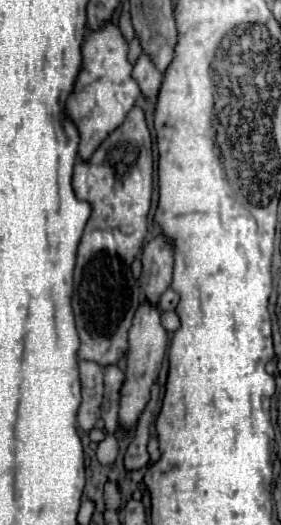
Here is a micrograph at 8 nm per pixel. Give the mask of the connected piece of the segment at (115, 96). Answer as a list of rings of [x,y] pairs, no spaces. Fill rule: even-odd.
[[[111,21],[105,23],[99,31],[93,31],[85,37],[83,69],[77,77],[75,91],[67,101],[67,115],[73,119],[73,123],[81,133],[81,143],[79,143],[81,159],[89,159],[93,151],[99,147],[99,143],[125,121],[127,113],[141,95],[141,89],[131,75],[133,65],[129,63],[127,53],[129,53],[129,43],[121,35],[119,27]]]

